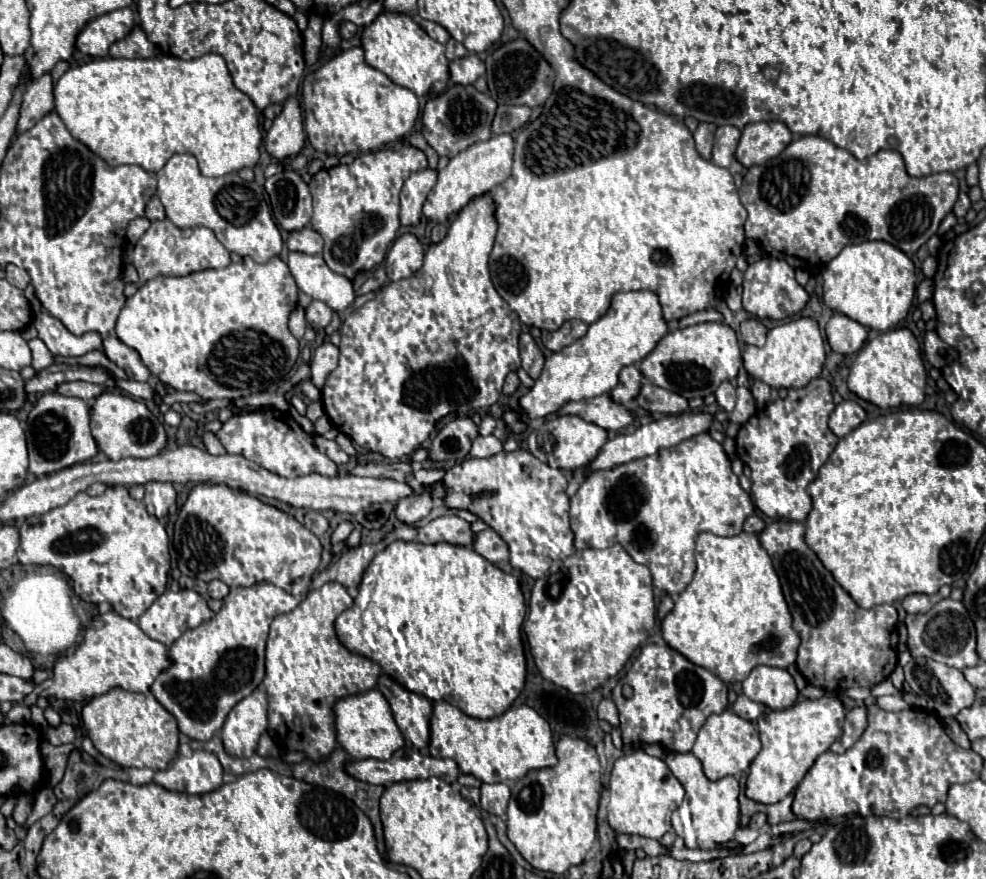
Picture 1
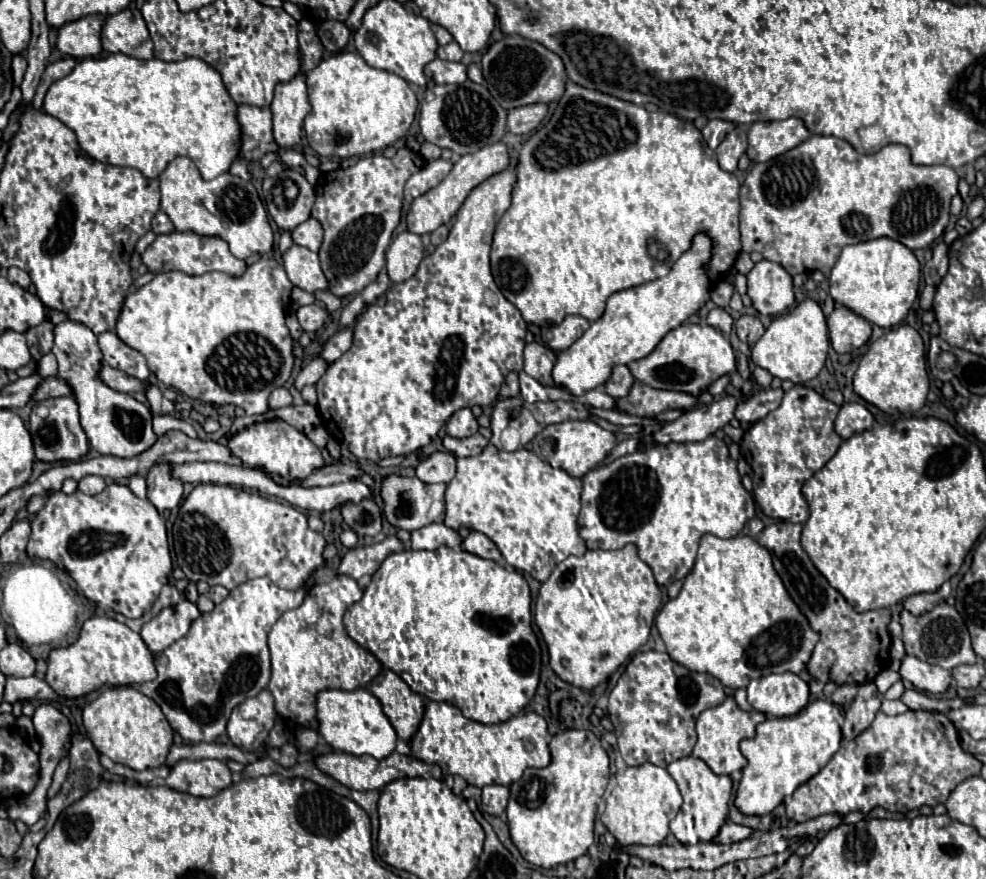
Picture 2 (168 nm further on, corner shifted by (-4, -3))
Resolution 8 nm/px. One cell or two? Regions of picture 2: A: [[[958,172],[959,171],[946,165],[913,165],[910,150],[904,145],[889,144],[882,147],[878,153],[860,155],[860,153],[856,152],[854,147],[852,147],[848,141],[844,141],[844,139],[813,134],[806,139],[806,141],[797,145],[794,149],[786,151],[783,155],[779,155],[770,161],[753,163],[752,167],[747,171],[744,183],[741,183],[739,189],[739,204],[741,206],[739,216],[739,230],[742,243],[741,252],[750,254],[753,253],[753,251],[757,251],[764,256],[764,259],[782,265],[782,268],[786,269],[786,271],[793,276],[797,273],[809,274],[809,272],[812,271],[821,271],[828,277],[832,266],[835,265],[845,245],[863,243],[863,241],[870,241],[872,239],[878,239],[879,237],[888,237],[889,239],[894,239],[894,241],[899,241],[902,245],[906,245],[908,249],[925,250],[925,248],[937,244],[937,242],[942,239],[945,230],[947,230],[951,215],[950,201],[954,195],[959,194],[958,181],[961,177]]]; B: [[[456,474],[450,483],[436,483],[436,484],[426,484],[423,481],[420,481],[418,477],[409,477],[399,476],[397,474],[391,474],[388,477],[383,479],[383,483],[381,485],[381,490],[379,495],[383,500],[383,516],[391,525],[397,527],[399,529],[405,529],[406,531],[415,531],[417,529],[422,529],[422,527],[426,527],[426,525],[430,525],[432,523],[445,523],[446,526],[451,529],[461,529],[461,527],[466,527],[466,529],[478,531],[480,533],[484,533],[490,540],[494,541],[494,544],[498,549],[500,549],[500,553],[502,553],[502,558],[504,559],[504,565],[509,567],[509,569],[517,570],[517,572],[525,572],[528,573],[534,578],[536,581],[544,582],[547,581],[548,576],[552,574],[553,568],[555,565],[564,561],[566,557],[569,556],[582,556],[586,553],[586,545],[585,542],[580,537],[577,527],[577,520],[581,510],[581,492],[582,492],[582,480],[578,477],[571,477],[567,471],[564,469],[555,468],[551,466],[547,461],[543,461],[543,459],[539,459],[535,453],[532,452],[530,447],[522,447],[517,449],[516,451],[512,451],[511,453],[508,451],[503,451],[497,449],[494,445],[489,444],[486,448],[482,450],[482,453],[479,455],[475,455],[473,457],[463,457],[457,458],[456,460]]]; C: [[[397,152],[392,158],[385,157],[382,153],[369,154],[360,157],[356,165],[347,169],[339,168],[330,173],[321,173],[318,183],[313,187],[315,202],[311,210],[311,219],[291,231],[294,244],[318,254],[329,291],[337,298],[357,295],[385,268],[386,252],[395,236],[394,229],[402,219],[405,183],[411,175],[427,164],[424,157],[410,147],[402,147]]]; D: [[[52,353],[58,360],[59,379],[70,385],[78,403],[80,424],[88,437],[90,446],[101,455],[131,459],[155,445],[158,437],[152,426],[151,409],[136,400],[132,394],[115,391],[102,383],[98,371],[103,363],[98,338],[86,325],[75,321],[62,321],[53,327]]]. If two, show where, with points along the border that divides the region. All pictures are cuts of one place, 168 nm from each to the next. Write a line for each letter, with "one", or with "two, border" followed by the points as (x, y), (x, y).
A: one
B: two, border (447, 484), (444, 490), (443, 521)
C: two, border (311, 218), (315, 218), (322, 229), (322, 242), (318, 253)
D: one

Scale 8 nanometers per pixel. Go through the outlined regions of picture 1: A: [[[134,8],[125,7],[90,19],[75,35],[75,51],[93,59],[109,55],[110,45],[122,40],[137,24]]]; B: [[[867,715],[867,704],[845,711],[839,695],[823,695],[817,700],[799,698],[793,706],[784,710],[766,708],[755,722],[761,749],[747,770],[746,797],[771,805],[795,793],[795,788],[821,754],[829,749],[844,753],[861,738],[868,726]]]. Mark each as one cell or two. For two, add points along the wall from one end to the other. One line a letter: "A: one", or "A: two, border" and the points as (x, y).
A: one
B: two, border (845, 711), (841, 734), (831, 744), (830, 748)

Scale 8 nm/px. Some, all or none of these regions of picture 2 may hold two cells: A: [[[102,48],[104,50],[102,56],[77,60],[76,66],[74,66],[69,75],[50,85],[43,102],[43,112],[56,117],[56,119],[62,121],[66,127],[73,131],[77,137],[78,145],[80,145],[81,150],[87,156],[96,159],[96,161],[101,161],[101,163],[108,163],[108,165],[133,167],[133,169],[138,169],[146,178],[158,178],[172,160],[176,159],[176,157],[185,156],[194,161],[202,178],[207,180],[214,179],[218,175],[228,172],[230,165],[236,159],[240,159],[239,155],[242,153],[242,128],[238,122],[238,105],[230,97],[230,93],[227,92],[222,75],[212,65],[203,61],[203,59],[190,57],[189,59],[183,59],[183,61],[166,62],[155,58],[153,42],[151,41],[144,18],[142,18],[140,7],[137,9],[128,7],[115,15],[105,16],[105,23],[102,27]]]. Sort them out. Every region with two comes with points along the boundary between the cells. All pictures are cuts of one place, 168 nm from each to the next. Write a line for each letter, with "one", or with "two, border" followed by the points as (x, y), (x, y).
A: two, border (104, 53), (124, 52), (129, 56), (141, 59), (154, 58)

